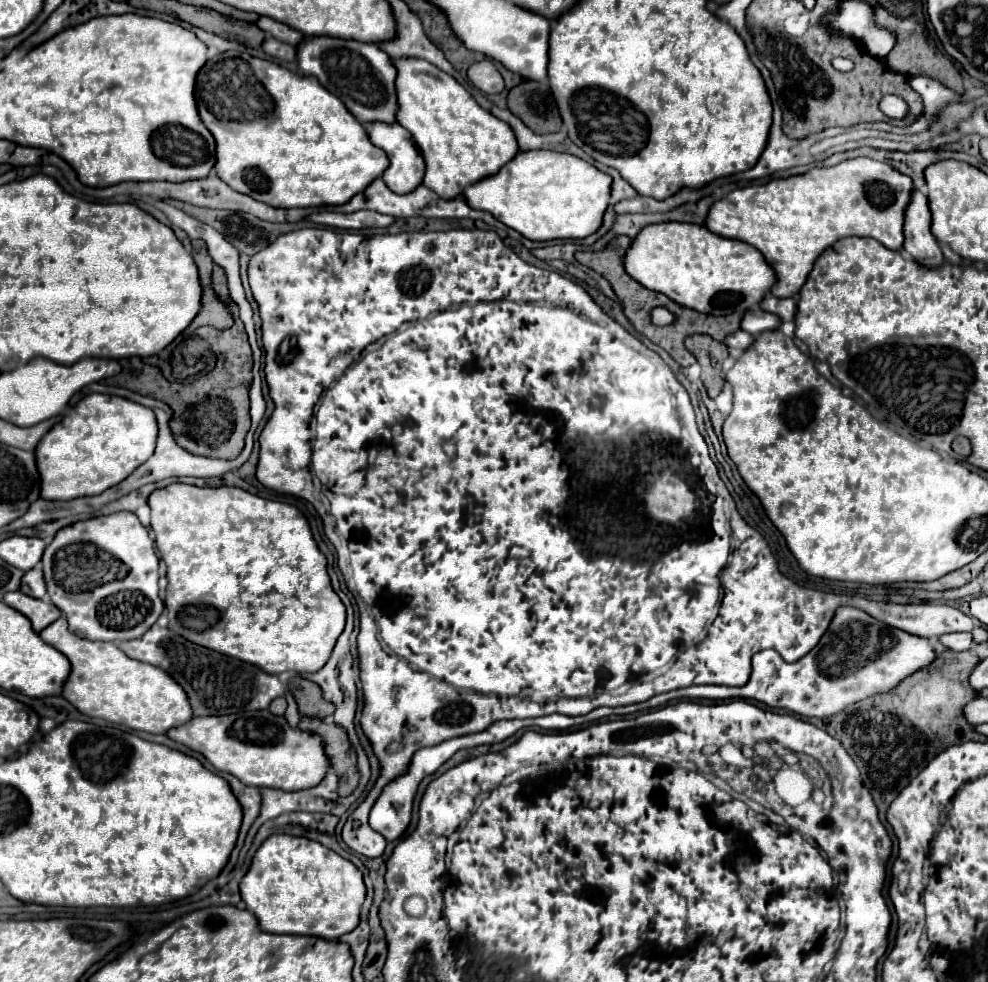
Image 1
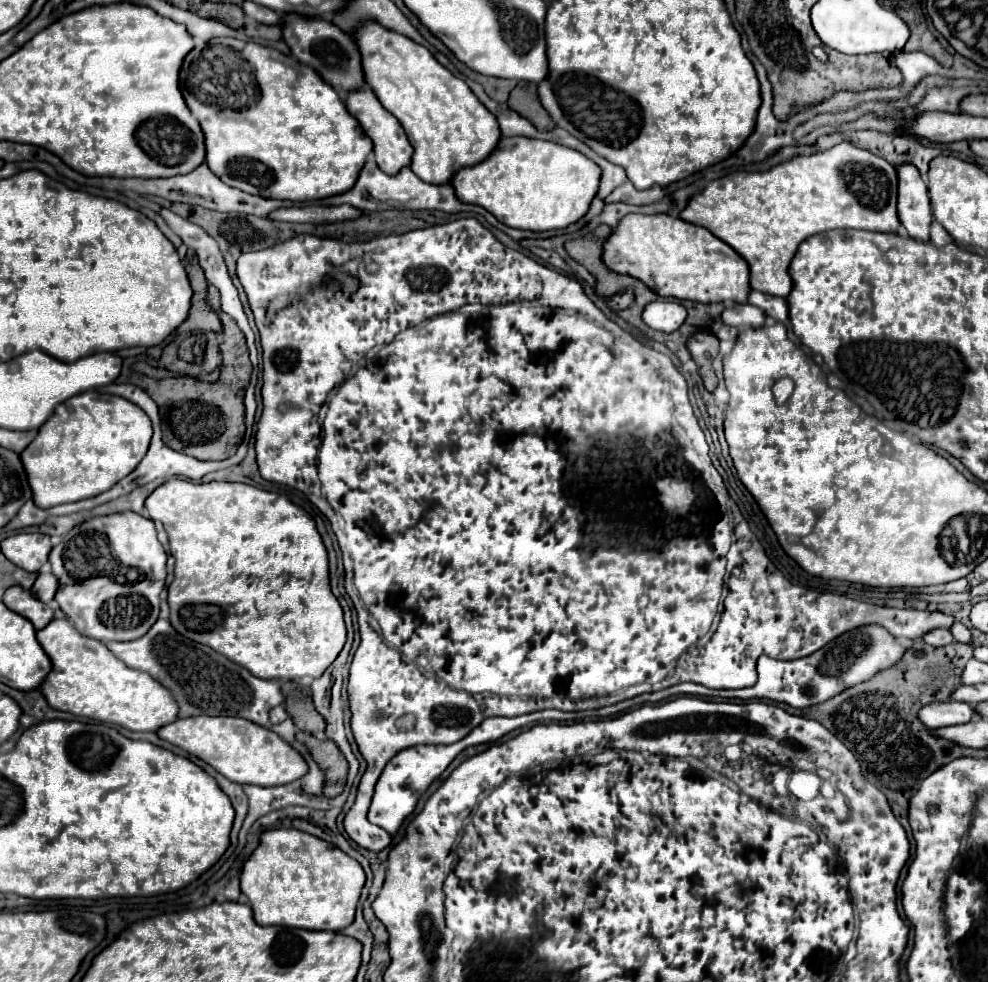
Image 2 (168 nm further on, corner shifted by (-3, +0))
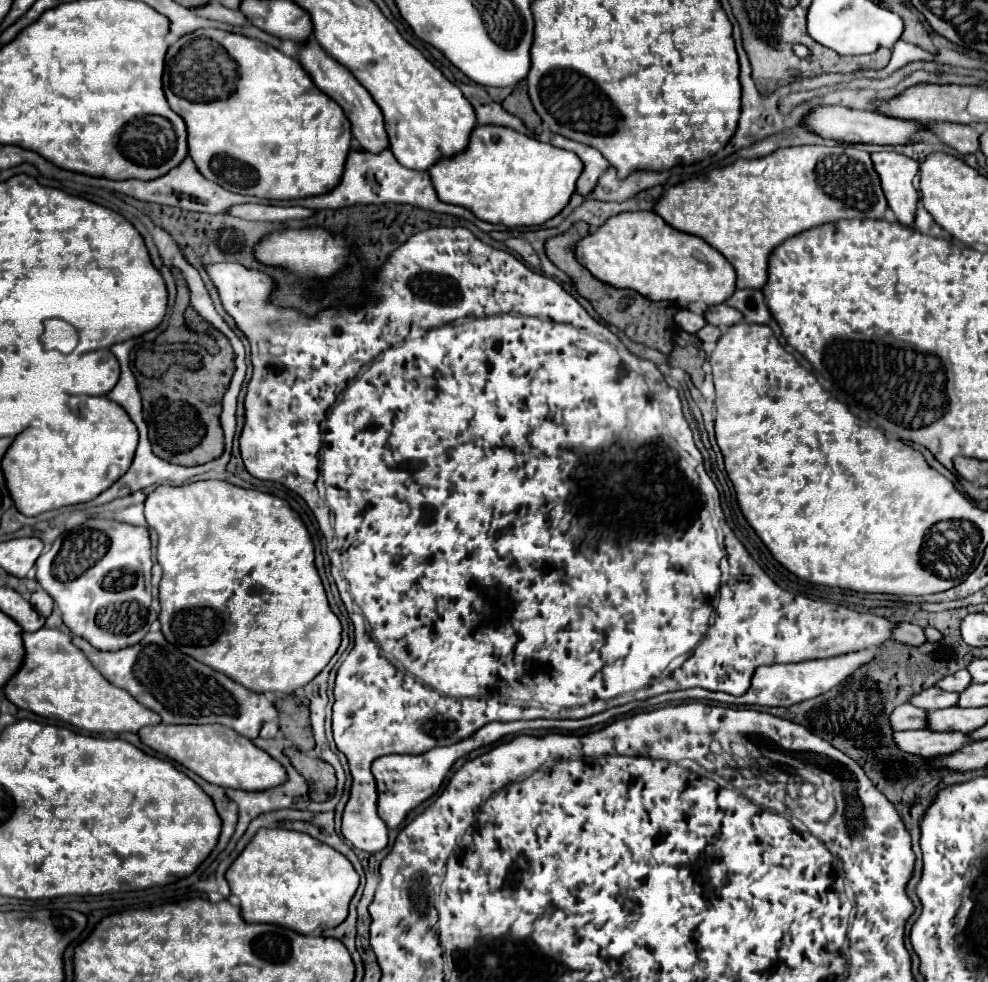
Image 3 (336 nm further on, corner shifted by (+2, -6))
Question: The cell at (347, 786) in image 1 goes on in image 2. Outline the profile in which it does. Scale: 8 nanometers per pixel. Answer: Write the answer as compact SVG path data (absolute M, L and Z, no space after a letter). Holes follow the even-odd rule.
M301 730L297 732L297 740L305 742L309 746L311 756L315 758L315 762L325 772L323 794L327 798L339 796L343 792L343 788L345 788L347 772L349 772L349 764L347 764L345 756L341 754L339 746L335 746L335 742L331 742L331 740L317 740L313 734L301 732Z

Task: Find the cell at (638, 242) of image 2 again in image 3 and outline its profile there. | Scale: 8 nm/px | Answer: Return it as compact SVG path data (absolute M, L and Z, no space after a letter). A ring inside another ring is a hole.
M622 212L618 216L612 216L602 228L590 232L576 244L576 256L578 262L592 272L594 278L614 288L636 290L649 300L674 300L682 306L700 300L712 306L722 304L726 296L730 296L736 290L736 272L724 260L724 256L718 254L718 250L710 248L710 244L706 244L698 236L674 230L656 212Z

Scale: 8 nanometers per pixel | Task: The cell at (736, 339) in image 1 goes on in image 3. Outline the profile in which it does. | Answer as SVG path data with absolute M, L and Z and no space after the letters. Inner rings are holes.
M706 324L704 328L700 328L698 330L698 334L696 334L700 340L702 340L702 344L706 346L706 344L716 344L718 342L718 338L722 336L722 330L718 328L718 326L712 326L712 324Z

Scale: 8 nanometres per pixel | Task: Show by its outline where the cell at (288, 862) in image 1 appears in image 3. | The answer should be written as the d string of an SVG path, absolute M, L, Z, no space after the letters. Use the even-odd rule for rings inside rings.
M260 828L226 870L226 880L240 898L246 922L270 922L300 934L320 934L342 924L358 888L358 874L344 854L308 834L284 828Z

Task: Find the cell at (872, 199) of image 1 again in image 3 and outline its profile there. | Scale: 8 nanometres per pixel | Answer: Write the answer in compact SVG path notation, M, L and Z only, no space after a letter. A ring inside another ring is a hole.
M790 146L778 148L762 158L738 158L736 162L714 168L706 178L680 182L658 198L654 212L660 214L672 228L694 234L718 250L736 270L736 288L756 288L766 284L768 256L786 238L800 234L818 224L842 218L882 218L888 208L880 178L872 166L870 154L854 146Z

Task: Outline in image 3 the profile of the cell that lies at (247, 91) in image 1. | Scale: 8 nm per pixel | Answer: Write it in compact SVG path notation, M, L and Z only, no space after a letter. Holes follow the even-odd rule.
M198 28L194 32L184 34L174 44L168 46L168 52L166 52L166 58L164 58L162 84L164 84L164 94L166 94L166 100L168 100L170 108L178 116L182 116L186 126L188 126L188 154L190 154L190 158L194 160L194 164L198 166L202 176L220 184L222 188L226 188L230 192L238 192L238 194L258 196L258 198L292 200L292 198L304 198L304 196L316 196L316 194L330 192L340 182L342 172L344 172L346 156L352 148L350 122L344 116L342 108L330 96L326 96L324 92L320 92L316 88L310 74L300 66L300 62L282 54L274 46L270 46L266 42L260 42L256 38L248 38L248 36L242 36L242 34L218 30L218 28Z

